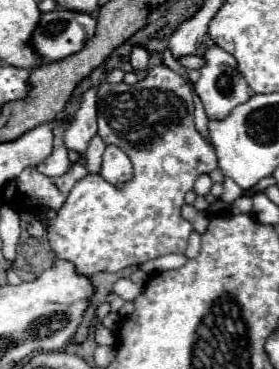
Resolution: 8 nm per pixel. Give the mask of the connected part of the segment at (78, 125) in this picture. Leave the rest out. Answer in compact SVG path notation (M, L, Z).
M90 88L88 92L84 92L82 106L72 116L72 122L66 128L68 150L74 150L80 156L84 156L86 148L88 148L88 140L92 140L92 136L96 136L96 130L98 130L98 126L96 126L96 90Z

